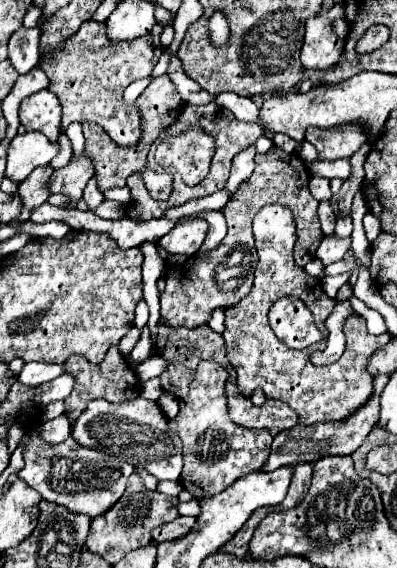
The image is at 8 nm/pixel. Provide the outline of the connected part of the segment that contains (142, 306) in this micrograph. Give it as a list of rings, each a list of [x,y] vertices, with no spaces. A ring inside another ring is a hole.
[[[140,299],[140,303],[136,305],[136,319],[134,319],[134,325],[136,325],[138,329],[142,329],[142,327],[146,325],[146,321],[148,321],[148,305],[146,305],[144,299]]]

